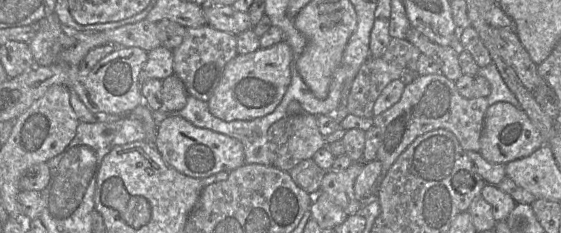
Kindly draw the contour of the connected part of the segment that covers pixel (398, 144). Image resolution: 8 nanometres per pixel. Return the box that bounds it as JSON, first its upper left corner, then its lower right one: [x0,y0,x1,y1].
[372,73,488,182]

